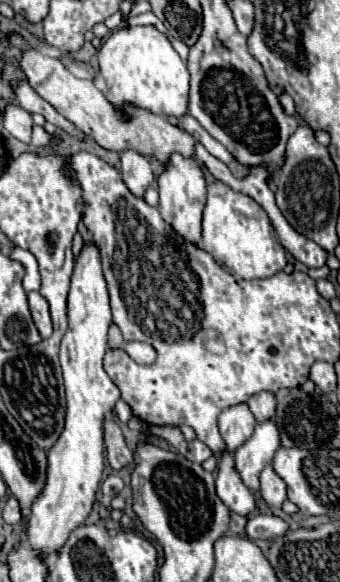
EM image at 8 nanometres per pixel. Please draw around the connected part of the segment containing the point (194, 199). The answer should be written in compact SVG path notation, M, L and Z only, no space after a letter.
M178 153L170 155L164 163L164 171L158 177L158 191L160 191L160 203L158 209L186 241L198 243L200 241L200 223L202 223L202 211L206 207L206 179L200 163L194 157L182 157Z

